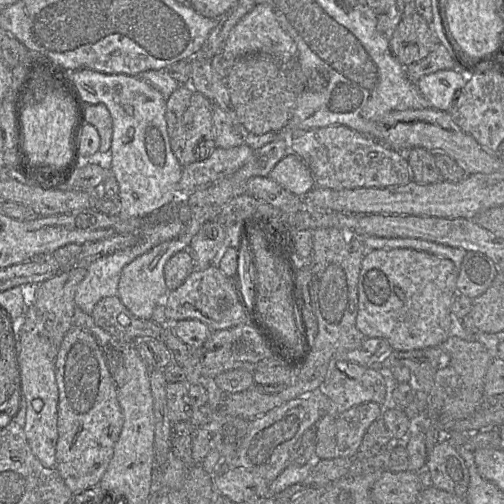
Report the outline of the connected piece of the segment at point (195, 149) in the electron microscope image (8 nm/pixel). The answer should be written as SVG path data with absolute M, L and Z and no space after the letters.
M193 92L190 104L170 137L170 146L181 167L206 159L215 146L213 103Z

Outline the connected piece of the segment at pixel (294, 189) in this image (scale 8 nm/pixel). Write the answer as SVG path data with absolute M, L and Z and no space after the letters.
M292 152L282 158L267 177L299 197L304 197L315 188L310 169Z

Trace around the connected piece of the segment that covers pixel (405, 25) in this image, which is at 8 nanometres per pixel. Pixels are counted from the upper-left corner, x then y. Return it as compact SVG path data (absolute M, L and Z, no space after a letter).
M416 11L402 17L389 39L391 54L404 67L424 59L437 44L430 23Z

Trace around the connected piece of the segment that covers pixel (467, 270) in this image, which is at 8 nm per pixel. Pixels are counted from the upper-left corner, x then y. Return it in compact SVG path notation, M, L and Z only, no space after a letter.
M467 251L457 277L458 294L475 299L482 295L497 275L494 262L485 254Z

